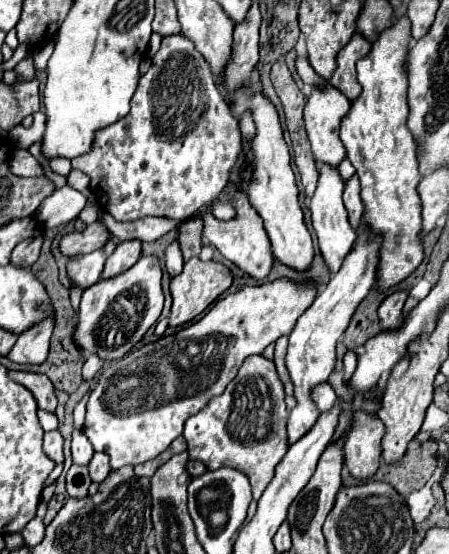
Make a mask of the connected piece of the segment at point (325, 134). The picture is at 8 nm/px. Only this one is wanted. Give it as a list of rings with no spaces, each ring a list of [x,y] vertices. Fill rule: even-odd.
[[[331,83],[323,89],[313,89],[305,103],[305,125],[311,139],[315,159],[325,165],[339,167],[345,159],[343,143],[339,141],[339,121],[351,107],[349,99],[339,93]]]

